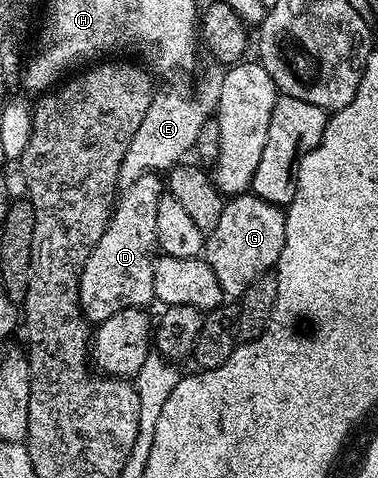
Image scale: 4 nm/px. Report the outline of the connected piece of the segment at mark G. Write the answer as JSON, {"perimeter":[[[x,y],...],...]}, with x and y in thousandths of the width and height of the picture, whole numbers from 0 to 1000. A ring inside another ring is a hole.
{"perimeter":[[[651,400],[598,418],[590,450],[579,450],[569,483],[558,483],[542,498],[537,544],[558,559],[558,567],[569,567],[579,600],[595,611],[598,623],[627,626],[643,609],[653,609],[653,600],[664,600],[664,592],[675,592],[675,584],[685,584],[685,575],[714,569],[730,556],[751,506],[754,437],[741,429],[706,425],[667,400]]]}

